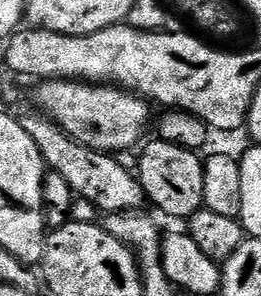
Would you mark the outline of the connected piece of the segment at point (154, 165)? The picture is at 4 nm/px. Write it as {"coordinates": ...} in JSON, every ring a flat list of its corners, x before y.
{"coordinates":[[153,140,144,151,139,151,138,157,138,177,144,189,144,197,149,203,153,202,162,213,180,220,188,219,194,211,203,207,204,163,197,151,178,148,169,142]]}

